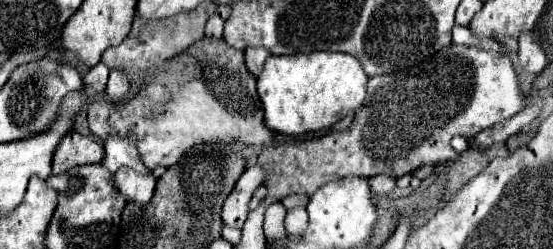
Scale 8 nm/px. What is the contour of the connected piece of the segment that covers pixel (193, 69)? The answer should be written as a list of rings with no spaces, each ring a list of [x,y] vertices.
[[[209,37],[191,45],[185,53],[169,59],[163,71],[151,75],[147,83],[141,85],[135,97],[121,103],[107,103],[103,99],[91,103],[87,119],[91,133],[99,139],[119,135],[135,141],[141,161],[149,171],[153,171],[157,165],[163,167],[175,165],[183,153],[201,143],[241,141],[247,145],[265,145],[275,137],[275,133],[269,131],[263,123],[263,109],[255,89],[255,77],[245,67],[243,51],[229,47],[225,39],[209,39]]]

